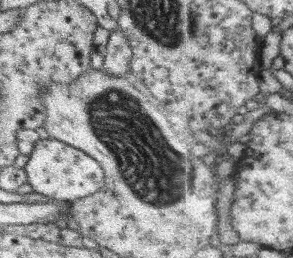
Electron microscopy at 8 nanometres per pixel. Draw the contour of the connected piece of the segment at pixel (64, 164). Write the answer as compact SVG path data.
M52 138L39 139L35 142L23 169L26 183L35 193L58 202L70 204L76 199L91 197L103 185L101 169L93 159L89 159L89 155Z

